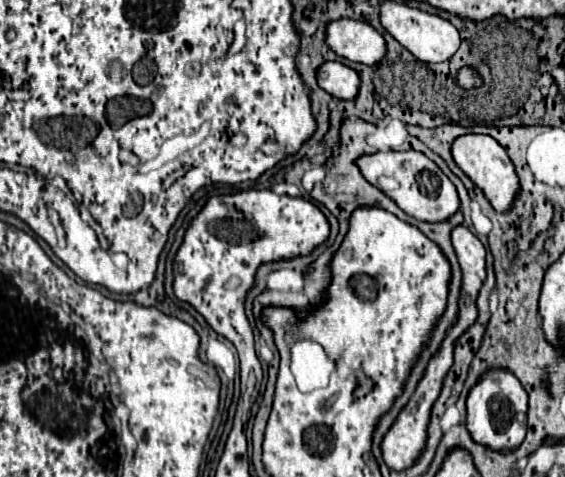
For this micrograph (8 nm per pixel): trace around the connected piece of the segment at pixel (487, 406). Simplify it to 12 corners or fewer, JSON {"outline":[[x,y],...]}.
{"outline":[[489,368],[467,396],[467,430],[491,450],[515,450],[527,392]]}

